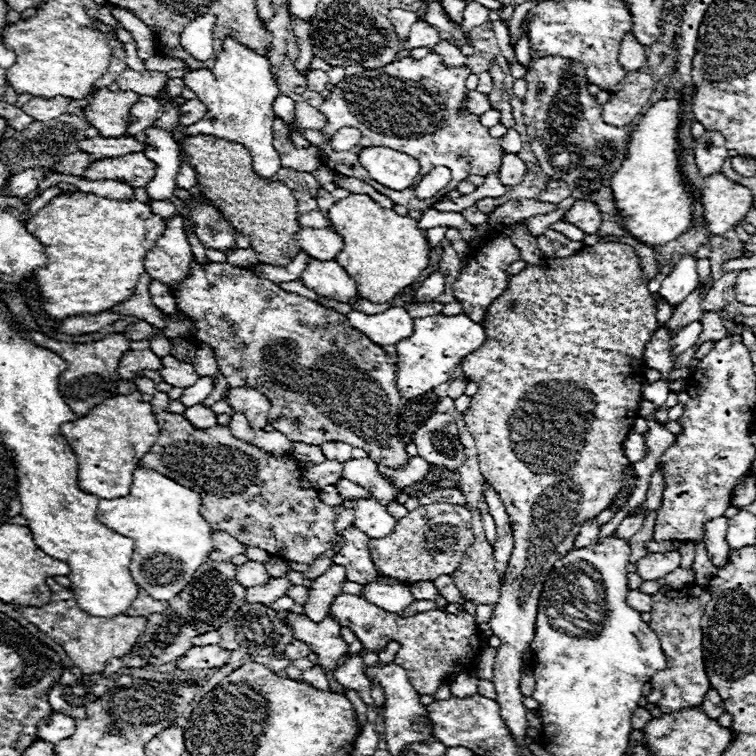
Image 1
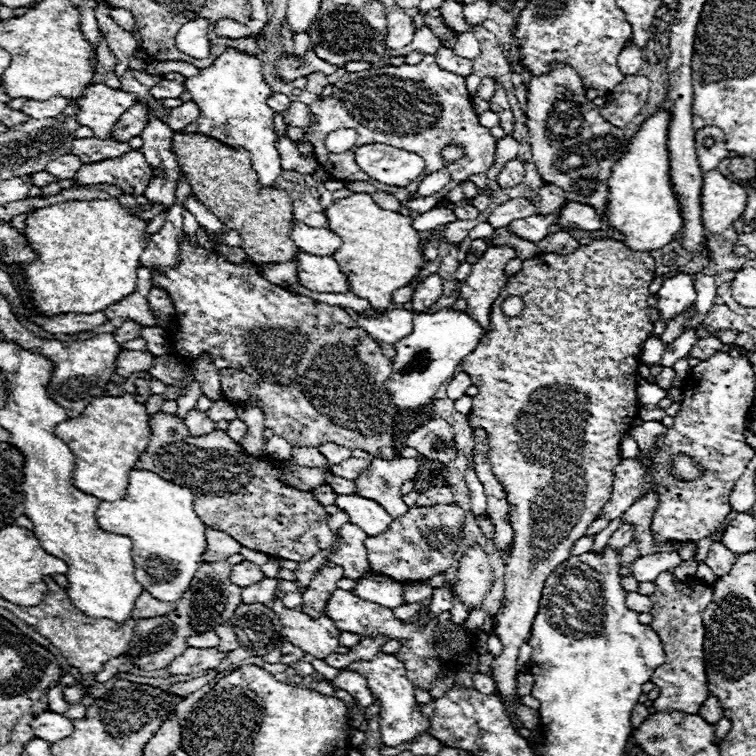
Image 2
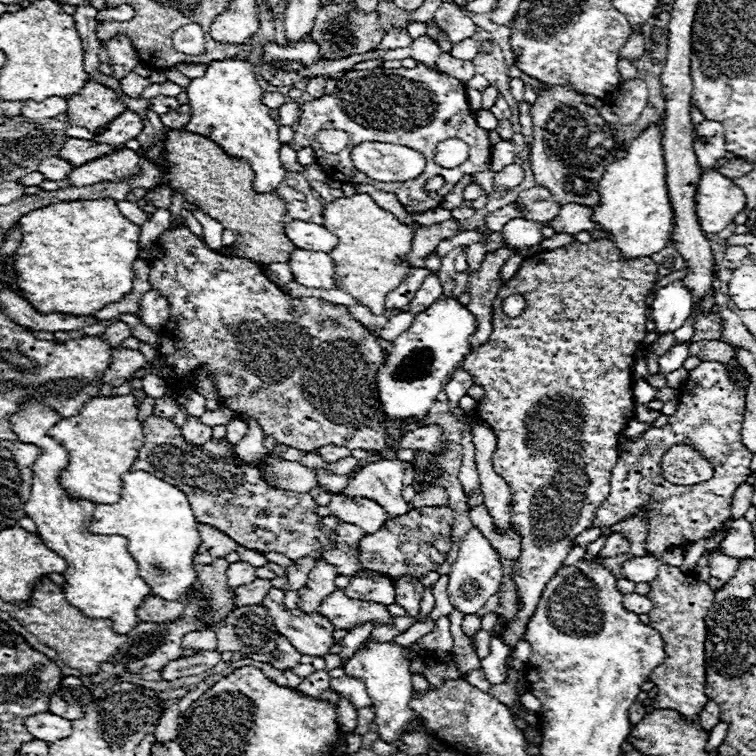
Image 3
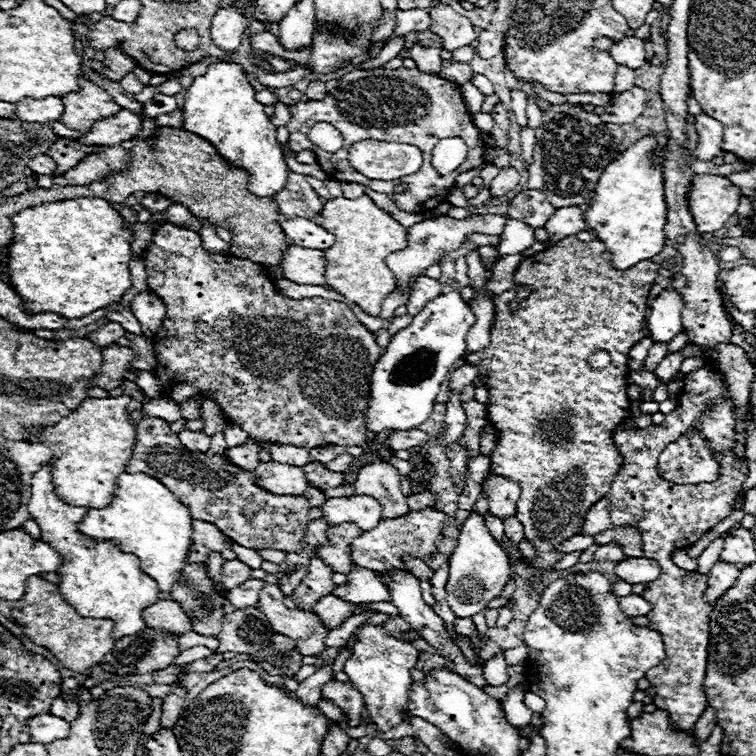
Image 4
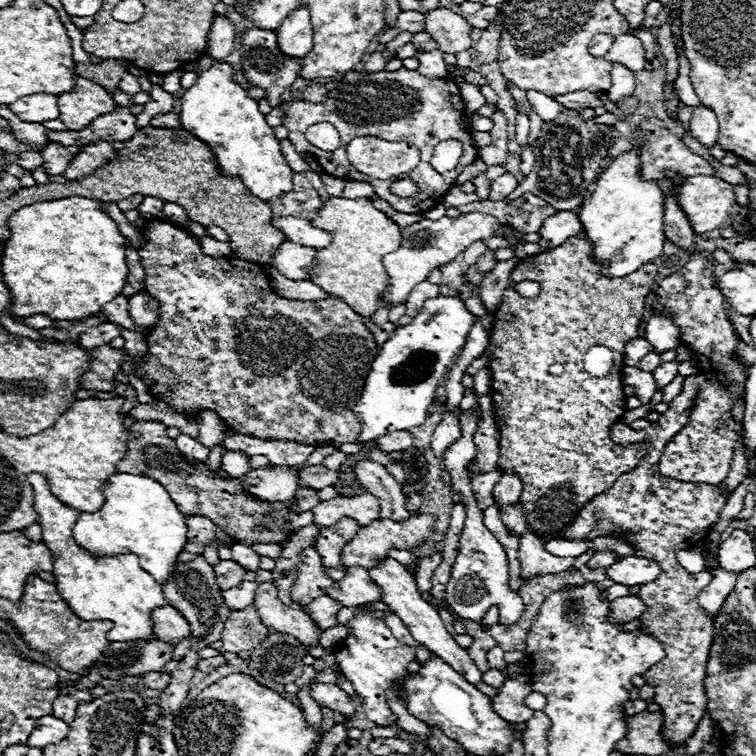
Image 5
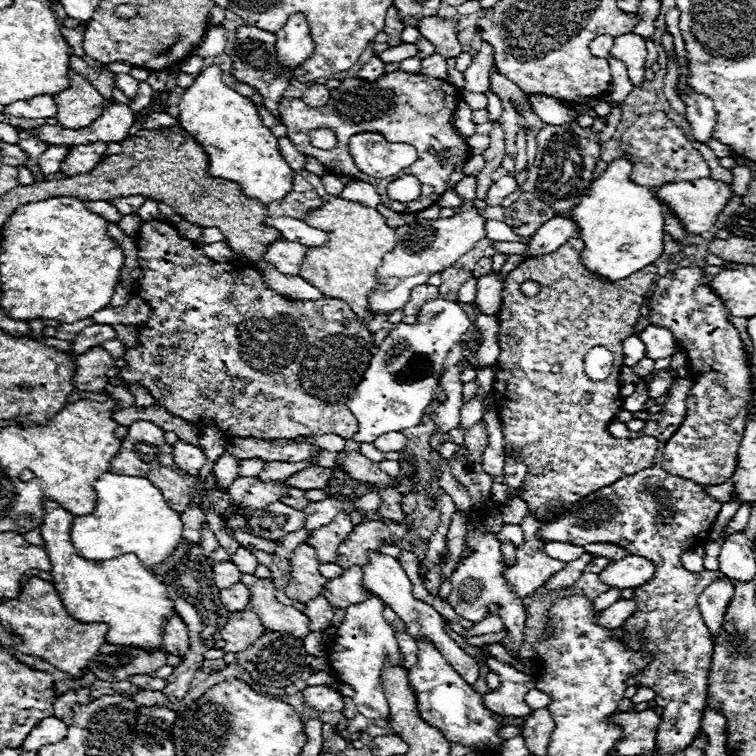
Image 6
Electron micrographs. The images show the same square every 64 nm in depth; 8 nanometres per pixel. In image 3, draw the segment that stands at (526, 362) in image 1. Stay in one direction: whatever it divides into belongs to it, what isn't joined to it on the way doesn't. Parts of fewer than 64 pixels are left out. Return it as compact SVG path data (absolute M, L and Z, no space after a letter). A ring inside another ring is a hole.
M574 240L568 246L556 248L556 250L548 250L548 252L538 252L532 254L528 258L524 258L520 270L516 272L516 276L500 288L496 300L494 300L494 314L492 314L492 336L488 340L488 344L482 344L480 348L472 348L472 352L464 358L462 368L468 370L476 384L482 386L486 390L484 398L478 402L478 418L488 424L494 430L496 436L496 452L492 456L492 466L494 472L498 476L502 476L514 490L512 496L512 524L518 528L520 536L522 536L522 552L520 556L514 560L514 582L522 600L522 610L518 614L518 618L512 622L510 628L504 630L506 634L506 644L510 650L514 650L514 646L522 640L524 632L526 632L526 624L530 620L530 616L534 614L538 600L542 596L542 590L546 586L546 582L558 572L558 568L562 566L562 562L566 560L568 552L572 550L572 540L584 532L590 524L592 524L592 516L596 512L596 508L602 504L602 500L608 498L610 494L610 476L612 476L612 468L618 464L620 456L618 456L618 438L622 434L622 430L626 428L626 424L634 418L634 398L632 398L632 384L634 384L634 376L632 376L632 364L634 364L634 354L638 352L642 340L648 334L648 318L646 318L646 298L652 292L654 284L658 280L658 272L656 272L656 262L652 258L638 258L638 260L622 260L618 248L610 242L610 240L592 240L588 244L582 244L578 240ZM512 294L522 294L526 300L526 308L520 316L510 318L502 312L502 302L504 298L512 296Z

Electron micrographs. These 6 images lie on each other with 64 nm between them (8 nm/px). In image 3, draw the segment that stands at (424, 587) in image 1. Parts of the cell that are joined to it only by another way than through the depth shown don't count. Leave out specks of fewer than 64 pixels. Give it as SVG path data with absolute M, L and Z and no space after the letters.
M400 576L400 578L394 578L394 584L396 584L396 604L402 606L406 614L412 618L420 616L420 600L424 592L424 586L420 584L420 580L412 576Z

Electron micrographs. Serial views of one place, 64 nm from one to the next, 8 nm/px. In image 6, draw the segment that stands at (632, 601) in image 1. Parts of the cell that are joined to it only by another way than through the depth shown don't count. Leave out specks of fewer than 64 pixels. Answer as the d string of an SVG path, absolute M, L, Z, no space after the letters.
M616 600L612 606L608 606L606 610L600 612L600 616L596 618L596 624L600 624L602 628L608 628L608 630L616 630L624 624L624 620L636 610L636 604L634 600Z

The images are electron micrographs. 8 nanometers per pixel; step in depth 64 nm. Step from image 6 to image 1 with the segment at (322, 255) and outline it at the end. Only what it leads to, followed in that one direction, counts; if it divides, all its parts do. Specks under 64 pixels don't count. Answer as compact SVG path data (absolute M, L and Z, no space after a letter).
M350 194L348 198L338 200L328 210L328 218L344 240L344 250L336 256L336 262L356 280L360 298L374 304L392 302L394 296L414 284L428 266L430 246L424 232L418 228L418 222L378 206L368 194Z

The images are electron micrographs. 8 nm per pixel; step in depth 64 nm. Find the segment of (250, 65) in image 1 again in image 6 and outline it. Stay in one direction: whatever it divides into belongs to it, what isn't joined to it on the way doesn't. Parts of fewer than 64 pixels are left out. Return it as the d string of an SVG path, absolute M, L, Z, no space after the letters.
M218 66L204 68L180 100L178 122L208 154L208 174L240 184L244 196L268 206L292 190L294 170L278 152L276 136L258 118L254 104L222 84Z

